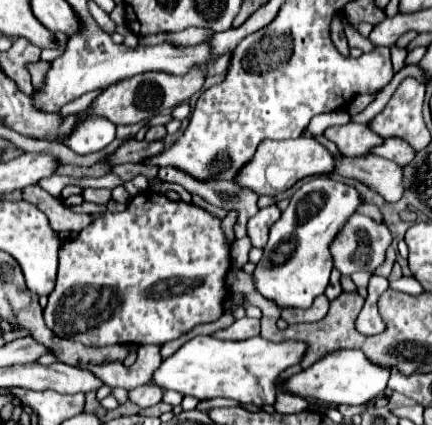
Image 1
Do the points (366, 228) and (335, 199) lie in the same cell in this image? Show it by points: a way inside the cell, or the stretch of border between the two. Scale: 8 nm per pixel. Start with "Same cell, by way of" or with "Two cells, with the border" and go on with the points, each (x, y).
Two cells, with the border (334, 268), (330, 244), (333, 243), (335, 237), (345, 227), (347, 221), (358, 212)

